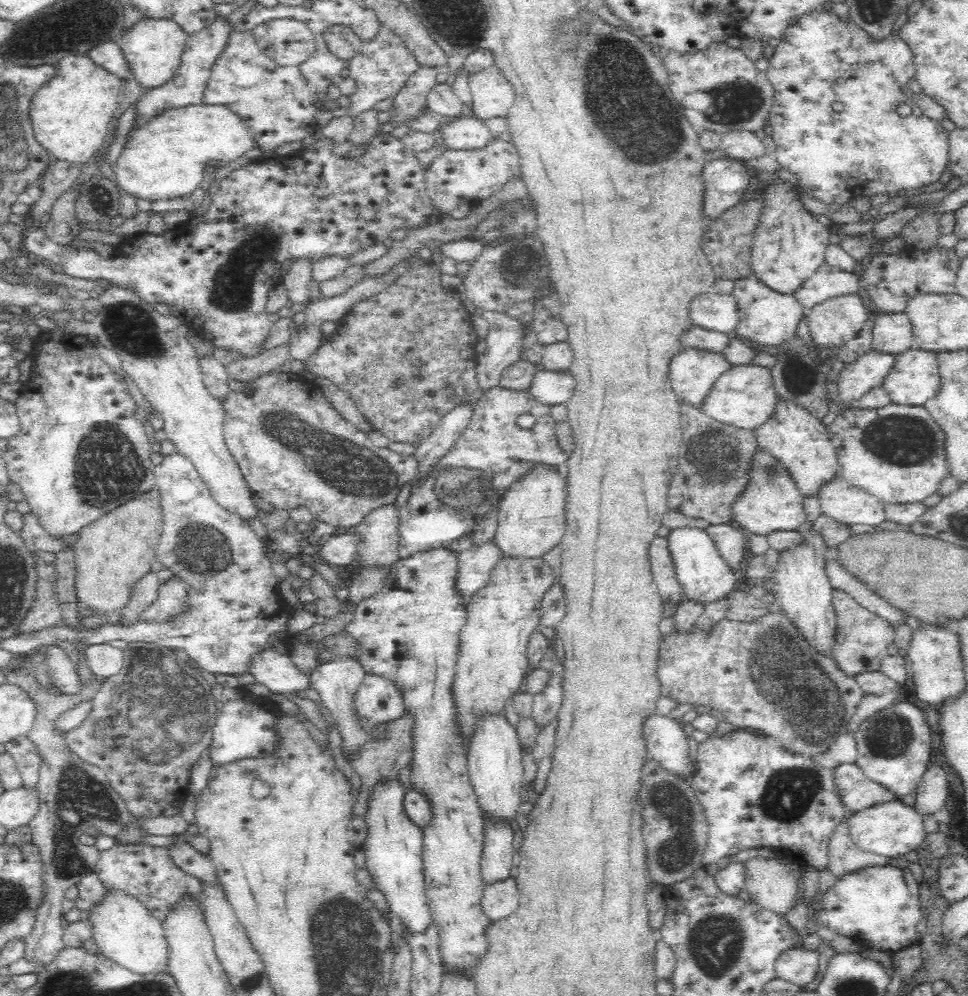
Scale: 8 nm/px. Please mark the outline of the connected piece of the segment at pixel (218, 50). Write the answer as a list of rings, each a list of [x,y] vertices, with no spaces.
[[[216,14],[212,22],[208,22],[202,30],[187,37],[184,53],[176,75],[163,86],[151,88],[137,103],[135,121],[143,121],[154,113],[171,106],[188,106],[189,104],[202,104],[202,95],[211,78],[212,68],[228,46],[233,26],[226,17]]]

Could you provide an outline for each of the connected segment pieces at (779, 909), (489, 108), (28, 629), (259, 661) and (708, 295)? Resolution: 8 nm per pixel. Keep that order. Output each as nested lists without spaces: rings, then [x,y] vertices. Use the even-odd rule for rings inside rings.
[[[750,856],[748,860],[741,863],[745,874],[745,890],[752,895],[752,900],[764,908],[782,915],[794,906],[797,886],[795,878],[787,869],[786,863],[780,863],[776,859],[766,858],[766,856]]]
[[[496,66],[469,76],[472,112],[481,121],[504,118],[512,106],[515,93]]]
[[[39,559],[40,577],[38,586],[36,586],[36,602],[34,606],[26,613],[22,623],[16,628],[14,637],[26,637],[29,635],[36,635],[42,633],[45,629],[50,629],[61,624],[61,610],[58,602],[53,600],[54,589],[53,584],[45,582],[46,579],[53,576],[54,565],[46,566],[43,559]]]
[[[266,650],[255,656],[250,673],[256,682],[264,684],[272,692],[290,696],[298,692],[308,692],[312,687],[312,679],[308,674],[300,671],[292,660],[290,654]]]
[[[709,290],[692,299],[689,308],[689,319],[693,325],[733,335],[739,316],[736,299],[731,295],[716,294]]]

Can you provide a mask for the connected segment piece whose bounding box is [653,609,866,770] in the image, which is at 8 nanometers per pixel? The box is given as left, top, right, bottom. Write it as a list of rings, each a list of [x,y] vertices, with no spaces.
[[[782,609],[780,612],[766,611],[762,616],[755,618],[750,622],[730,621],[724,618],[719,624],[714,626],[710,635],[700,638],[696,633],[692,632],[688,635],[670,634],[668,637],[662,638],[659,643],[657,654],[657,665],[654,669],[654,676],[657,684],[660,685],[657,696],[660,698],[669,698],[676,704],[692,704],[711,706],[714,712],[723,714],[723,718],[728,724],[735,726],[735,730],[749,731],[754,735],[767,737],[775,742],[784,752],[793,754],[794,756],[805,756],[816,761],[820,766],[826,769],[836,769],[837,766],[845,762],[855,762],[857,755],[856,741],[853,732],[857,729],[857,724],[853,721],[856,710],[860,702],[866,695],[864,689],[854,682],[854,678],[848,676],[843,670],[839,669],[836,659],[828,652],[818,649],[818,646],[812,644],[806,639],[806,634],[792,622],[790,617],[786,615],[786,611]]]

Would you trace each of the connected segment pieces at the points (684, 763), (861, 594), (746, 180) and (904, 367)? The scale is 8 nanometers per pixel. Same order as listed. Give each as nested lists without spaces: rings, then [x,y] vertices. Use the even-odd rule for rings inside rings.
[[[652,711],[643,718],[641,731],[647,756],[654,757],[672,772],[691,779],[694,769],[689,765],[688,743],[678,720]]]
[[[831,557],[828,566],[828,578],[834,589],[841,590],[850,595],[856,602],[859,602],[864,608],[872,612],[886,617],[895,627],[903,623],[904,614],[886,604],[880,596],[873,593],[868,587],[864,586],[859,580],[856,580],[849,572],[846,572],[838,563],[836,559]]]
[[[727,154],[708,159],[701,172],[706,193],[704,211],[708,218],[716,218],[743,201],[744,189],[751,183],[746,165]]]
[[[912,348],[894,356],[881,387],[891,403],[923,406],[936,394],[938,385],[935,353]]]

